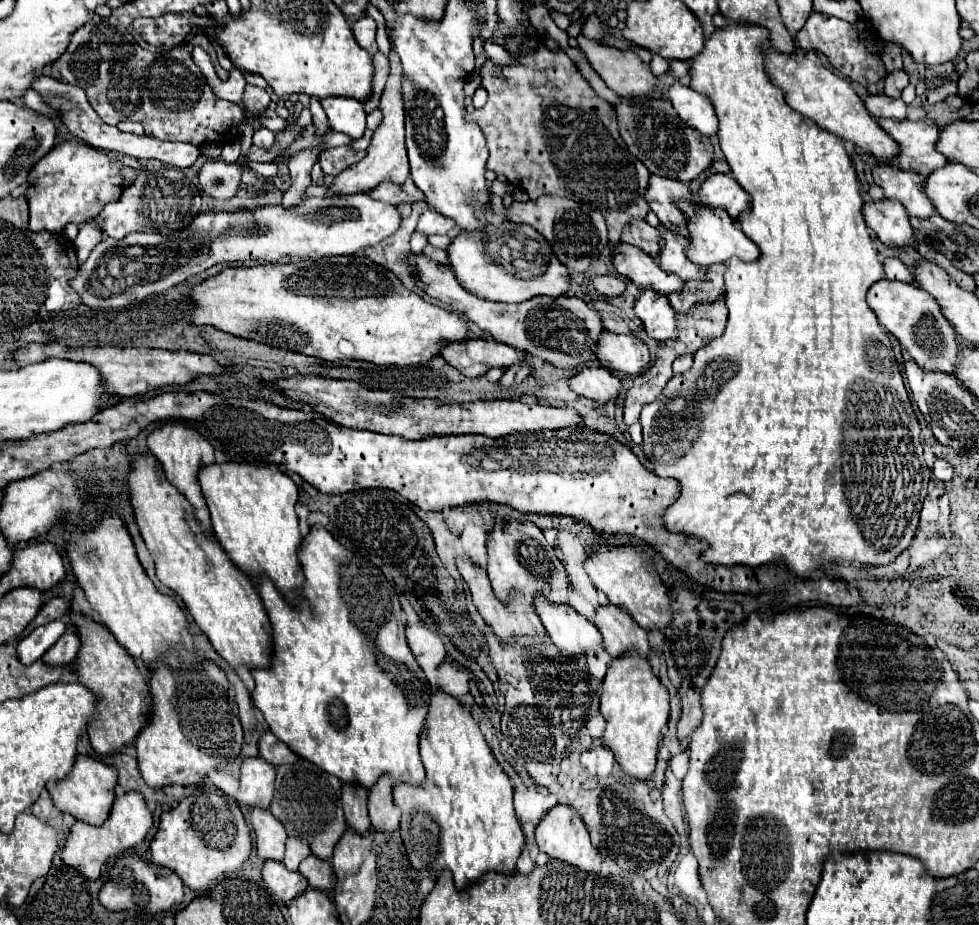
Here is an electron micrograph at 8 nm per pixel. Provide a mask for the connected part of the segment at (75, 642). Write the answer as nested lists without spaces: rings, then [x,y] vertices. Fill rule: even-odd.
[[[71,621],[67,625],[67,631],[63,633],[63,637],[59,637],[59,641],[43,655],[43,661],[47,665],[67,665],[77,657],[79,647],[81,647],[81,639],[77,635],[75,623]]]

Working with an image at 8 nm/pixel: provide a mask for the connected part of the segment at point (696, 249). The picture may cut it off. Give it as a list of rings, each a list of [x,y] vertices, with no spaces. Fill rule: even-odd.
[[[681,201],[679,207],[689,217],[691,245],[687,249],[687,257],[693,263],[697,263],[699,267],[707,269],[709,265],[715,265],[715,263],[727,263],[731,257],[739,257],[743,261],[755,261],[755,259],[759,259],[759,255],[761,255],[759,247],[743,235],[741,227],[735,221],[731,221],[731,217],[727,215],[727,211],[723,211],[723,209],[707,209],[703,205],[701,205],[699,211],[695,211],[685,201]]]

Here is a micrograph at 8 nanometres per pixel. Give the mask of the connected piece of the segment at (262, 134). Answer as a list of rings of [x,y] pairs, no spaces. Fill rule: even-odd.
[[[259,129],[259,131],[253,135],[253,145],[263,147],[263,149],[269,149],[271,145],[275,145],[275,135],[273,135],[269,129]]]

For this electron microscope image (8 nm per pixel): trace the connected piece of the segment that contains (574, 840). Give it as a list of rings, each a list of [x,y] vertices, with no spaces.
[[[559,805],[557,809],[551,809],[543,817],[543,821],[537,825],[535,839],[537,839],[539,849],[543,853],[547,853],[551,859],[559,859],[559,861],[563,861],[567,865],[575,865],[577,869],[583,869],[587,873],[595,873],[601,867],[601,855],[599,855],[597,849],[593,849],[593,843],[589,839],[589,833],[585,829],[585,823],[567,805]]]

